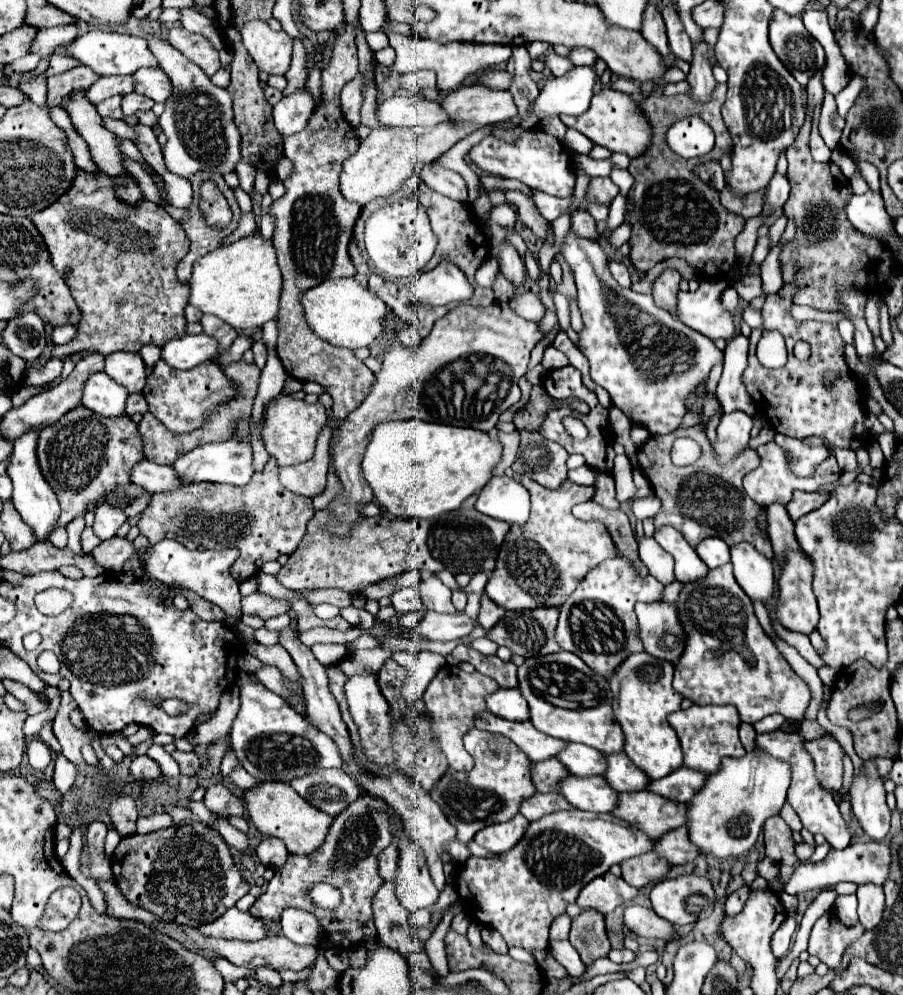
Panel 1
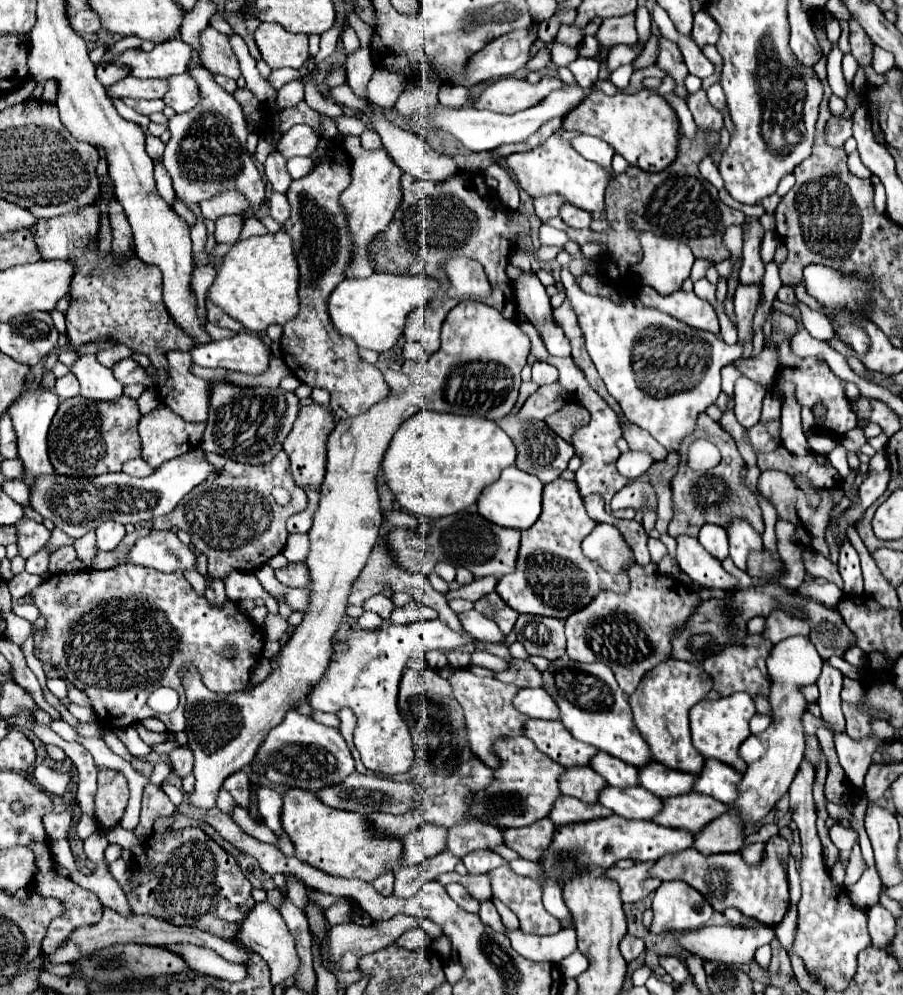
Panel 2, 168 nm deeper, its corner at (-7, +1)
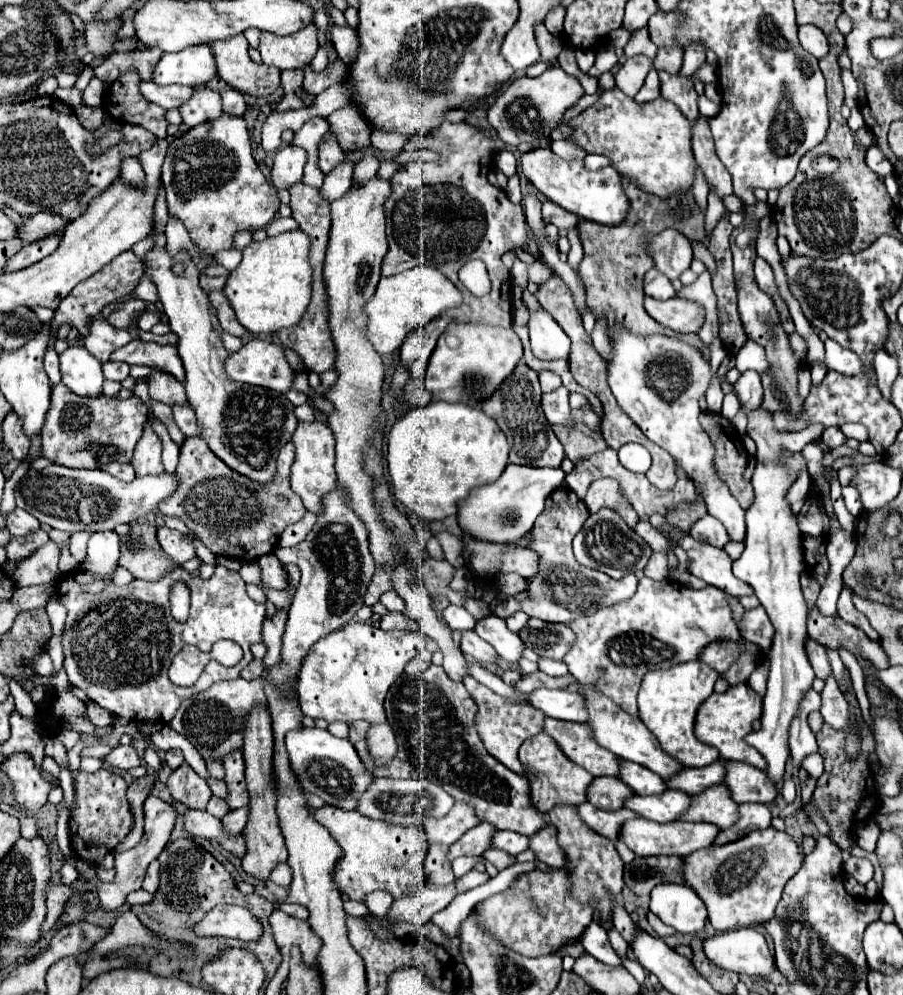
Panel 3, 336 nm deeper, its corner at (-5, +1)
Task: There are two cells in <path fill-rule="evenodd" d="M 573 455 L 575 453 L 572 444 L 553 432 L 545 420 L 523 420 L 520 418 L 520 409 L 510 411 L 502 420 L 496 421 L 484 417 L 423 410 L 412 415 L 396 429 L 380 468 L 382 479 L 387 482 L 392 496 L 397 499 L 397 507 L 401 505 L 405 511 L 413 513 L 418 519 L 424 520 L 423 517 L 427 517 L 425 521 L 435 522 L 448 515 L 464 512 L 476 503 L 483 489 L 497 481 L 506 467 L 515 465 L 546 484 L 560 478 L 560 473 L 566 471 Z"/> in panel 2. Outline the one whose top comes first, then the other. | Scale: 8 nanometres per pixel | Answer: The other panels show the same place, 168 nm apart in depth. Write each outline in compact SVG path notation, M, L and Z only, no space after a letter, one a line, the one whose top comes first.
M520 409L510 411L502 417L502 420L496 420L496 422L509 435L516 447L515 466L521 471L537 477L544 484L560 478L560 473L566 471L571 457L575 455L572 444L567 443L557 433L553 432L545 423L545 420L523 420L523 418L520 418Z
M423 410L412 415L396 429L380 468L382 479L387 482L392 496L397 499L397 507L401 505L418 519L424 520L423 517L427 517L425 521L435 522L468 509L477 502L483 489L497 481L503 469L515 465L515 462L516 447L496 421L484 417Z

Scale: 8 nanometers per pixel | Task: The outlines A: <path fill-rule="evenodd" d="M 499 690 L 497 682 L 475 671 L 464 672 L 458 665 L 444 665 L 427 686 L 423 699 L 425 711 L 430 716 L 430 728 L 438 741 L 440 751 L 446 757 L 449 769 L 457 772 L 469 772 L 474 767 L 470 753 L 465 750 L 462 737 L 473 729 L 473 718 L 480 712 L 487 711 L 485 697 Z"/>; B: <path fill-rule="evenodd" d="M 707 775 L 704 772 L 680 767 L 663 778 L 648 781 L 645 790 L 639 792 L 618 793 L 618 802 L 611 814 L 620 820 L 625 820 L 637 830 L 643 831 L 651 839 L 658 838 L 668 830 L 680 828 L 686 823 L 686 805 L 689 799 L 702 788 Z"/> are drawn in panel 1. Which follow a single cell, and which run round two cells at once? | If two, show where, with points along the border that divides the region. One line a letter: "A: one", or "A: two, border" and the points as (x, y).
A: one
B: two, border (645, 789), (665, 797), (684, 803)

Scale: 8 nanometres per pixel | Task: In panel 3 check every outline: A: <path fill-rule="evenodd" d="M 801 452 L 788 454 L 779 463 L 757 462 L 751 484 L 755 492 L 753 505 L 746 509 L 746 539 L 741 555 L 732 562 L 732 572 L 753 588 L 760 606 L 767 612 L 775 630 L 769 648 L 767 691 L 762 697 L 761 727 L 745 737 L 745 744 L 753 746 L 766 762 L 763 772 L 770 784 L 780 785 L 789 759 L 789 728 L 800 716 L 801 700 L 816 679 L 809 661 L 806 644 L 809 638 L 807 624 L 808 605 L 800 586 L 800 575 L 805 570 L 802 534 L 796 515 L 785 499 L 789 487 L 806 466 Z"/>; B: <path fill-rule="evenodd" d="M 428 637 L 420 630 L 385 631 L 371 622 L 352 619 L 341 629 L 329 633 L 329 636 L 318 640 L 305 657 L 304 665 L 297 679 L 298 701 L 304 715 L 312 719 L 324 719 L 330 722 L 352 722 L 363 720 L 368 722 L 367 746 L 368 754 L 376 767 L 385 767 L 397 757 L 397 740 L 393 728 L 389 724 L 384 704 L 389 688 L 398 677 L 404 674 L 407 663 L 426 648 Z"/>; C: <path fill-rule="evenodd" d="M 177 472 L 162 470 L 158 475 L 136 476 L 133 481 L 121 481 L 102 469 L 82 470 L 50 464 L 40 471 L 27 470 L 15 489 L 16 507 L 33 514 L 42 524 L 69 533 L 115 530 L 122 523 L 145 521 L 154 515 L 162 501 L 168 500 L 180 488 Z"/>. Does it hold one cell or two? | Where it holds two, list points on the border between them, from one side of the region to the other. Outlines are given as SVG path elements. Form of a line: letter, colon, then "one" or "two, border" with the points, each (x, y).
A: one
B: one
C: one

